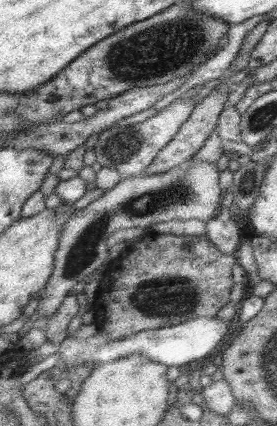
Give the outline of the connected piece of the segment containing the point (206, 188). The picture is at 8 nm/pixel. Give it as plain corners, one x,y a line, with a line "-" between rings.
191,160
161,174
140,173
121,178
120,182
103,193
85,208
71,214
64,221
54,254
53,268
35,309
40,318
55,313
59,304
71,292
71,286
80,280
89,280
91,273
109,260
106,240
119,229
146,229
156,222
186,221
195,219
206,222
217,216
223,193
218,186
220,172
215,163

